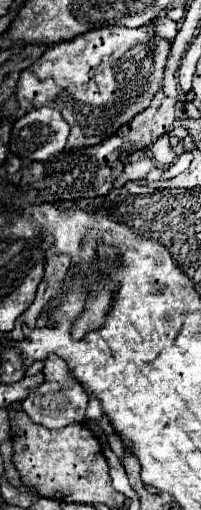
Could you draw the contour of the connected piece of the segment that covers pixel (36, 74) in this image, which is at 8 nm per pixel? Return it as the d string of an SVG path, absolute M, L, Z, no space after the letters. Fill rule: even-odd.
M113 25L91 29L53 45L21 73L17 83L19 107L31 111L53 103L71 125L67 147L101 143L151 105L151 99L163 87L169 51L171 41L149 35L147 27L129 29Z

